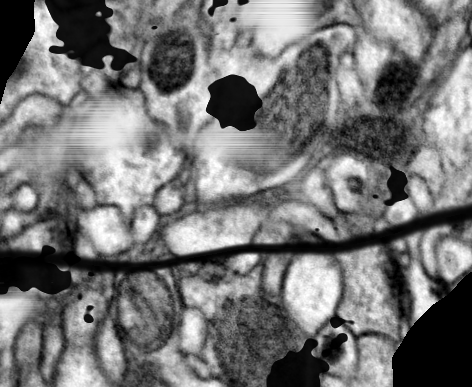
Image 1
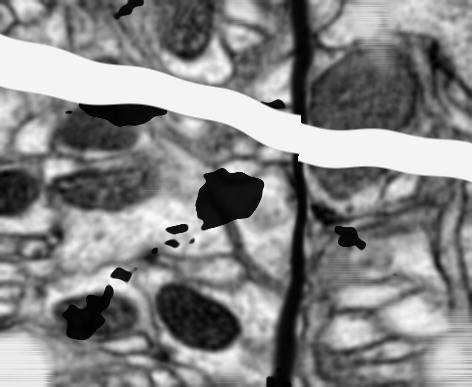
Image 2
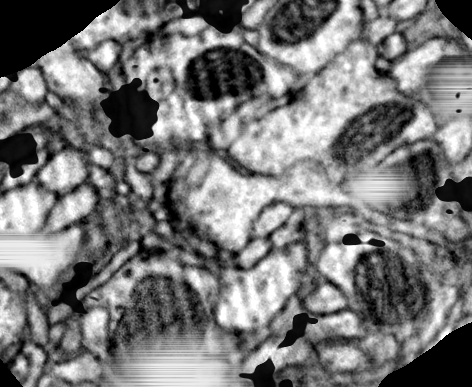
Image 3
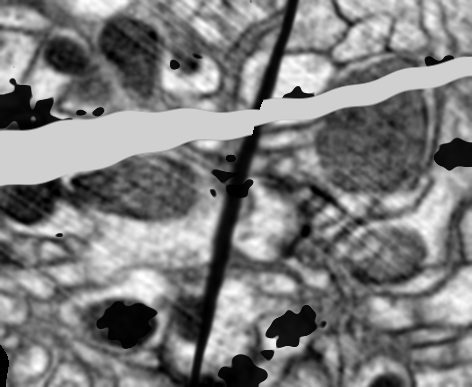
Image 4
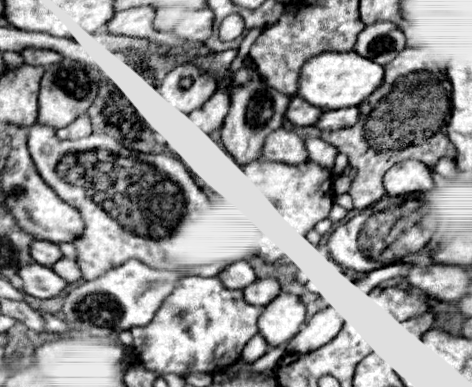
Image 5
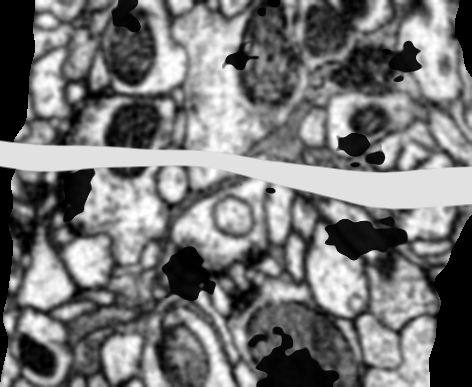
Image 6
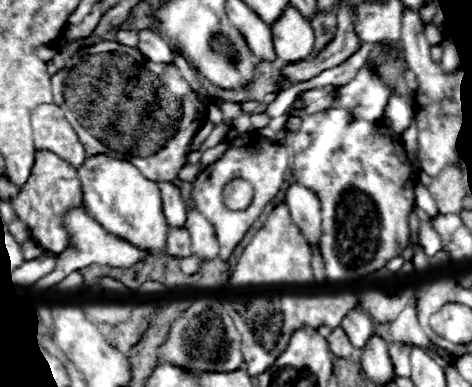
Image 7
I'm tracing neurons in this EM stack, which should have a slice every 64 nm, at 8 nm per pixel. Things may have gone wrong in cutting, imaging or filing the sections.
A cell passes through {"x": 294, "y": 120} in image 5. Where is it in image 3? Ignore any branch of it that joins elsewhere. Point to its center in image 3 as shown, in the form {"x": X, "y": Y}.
{"x": 287, "y": 233}

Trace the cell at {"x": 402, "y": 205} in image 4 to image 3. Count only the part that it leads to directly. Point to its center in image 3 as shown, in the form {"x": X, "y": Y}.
{"x": 95, "y": 326}

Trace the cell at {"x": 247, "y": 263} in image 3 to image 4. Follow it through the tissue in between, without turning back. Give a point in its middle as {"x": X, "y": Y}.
{"x": 283, "y": 140}

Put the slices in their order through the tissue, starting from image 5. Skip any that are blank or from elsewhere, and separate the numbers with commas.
5, 1, 4, 6, 7, 2, 3

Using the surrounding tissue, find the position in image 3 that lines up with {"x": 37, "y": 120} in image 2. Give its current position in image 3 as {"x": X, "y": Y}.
{"x": 461, "y": 157}

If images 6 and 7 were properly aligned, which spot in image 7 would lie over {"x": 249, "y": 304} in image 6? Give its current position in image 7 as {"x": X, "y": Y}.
{"x": 190, "y": 129}

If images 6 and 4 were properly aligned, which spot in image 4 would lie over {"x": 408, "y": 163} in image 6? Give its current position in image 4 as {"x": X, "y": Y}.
{"x": 228, "y": 15}

